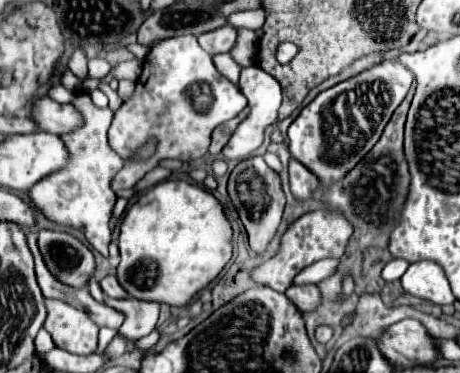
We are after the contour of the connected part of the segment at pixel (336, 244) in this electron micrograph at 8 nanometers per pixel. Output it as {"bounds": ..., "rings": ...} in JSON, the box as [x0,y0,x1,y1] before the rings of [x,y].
{"bounds":[250,212,352,292],"rings":[[[308,212],[288,226],[288,230],[280,236],[280,248],[274,254],[274,258],[254,266],[250,278],[260,286],[268,286],[276,292],[286,292],[292,286],[294,276],[302,268],[322,258],[342,258],[346,250],[344,244],[350,240],[352,232],[352,224],[348,224],[348,220],[340,212]]]}

